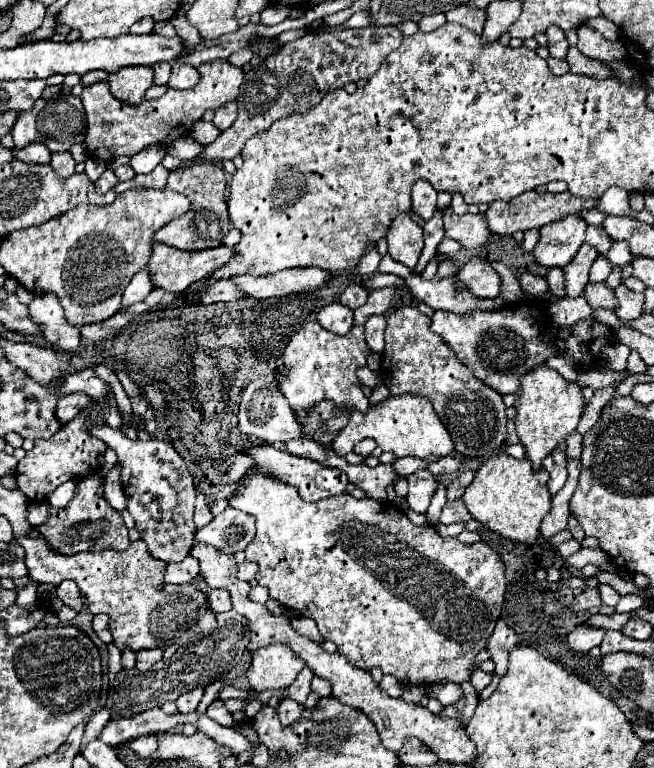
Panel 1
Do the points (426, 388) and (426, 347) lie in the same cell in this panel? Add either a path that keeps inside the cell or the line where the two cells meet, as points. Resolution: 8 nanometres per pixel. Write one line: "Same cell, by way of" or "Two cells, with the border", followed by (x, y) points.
Same cell, by way of (428, 368)

